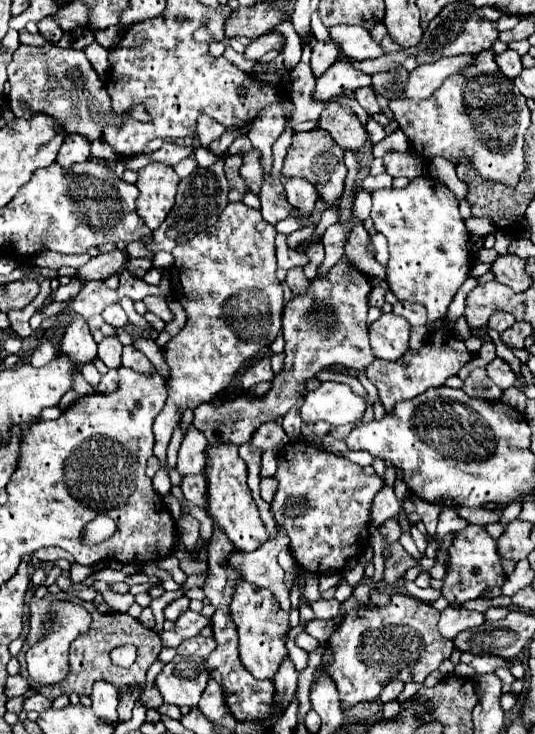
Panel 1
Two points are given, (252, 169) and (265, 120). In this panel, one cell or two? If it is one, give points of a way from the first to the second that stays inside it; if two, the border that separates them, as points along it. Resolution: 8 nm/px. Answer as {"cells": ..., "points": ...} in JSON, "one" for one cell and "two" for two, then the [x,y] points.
{"cells":"two","points":[[254,148],[258,148],[260,150],[260,161],[263,164],[264,172],[263,181]]}

